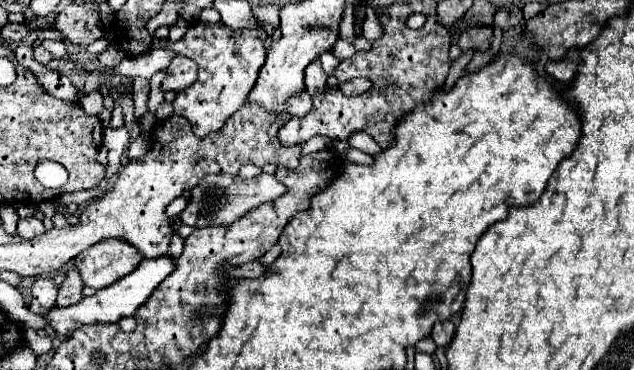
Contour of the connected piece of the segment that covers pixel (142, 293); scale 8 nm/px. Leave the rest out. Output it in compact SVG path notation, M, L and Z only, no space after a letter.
M160 256L160 258L144 258L140 262L140 266L128 274L124 280L114 282L112 286L96 292L90 298L82 298L82 302L74 304L74 306L66 306L66 308L54 308L48 314L48 320L44 320L46 324L52 324L54 332L62 338L66 338L72 330L84 326L84 324L98 324L98 322L118 322L122 316L132 316L152 294L152 290L166 278L172 274L172 270L176 270L174 266L174 258L170 256Z

